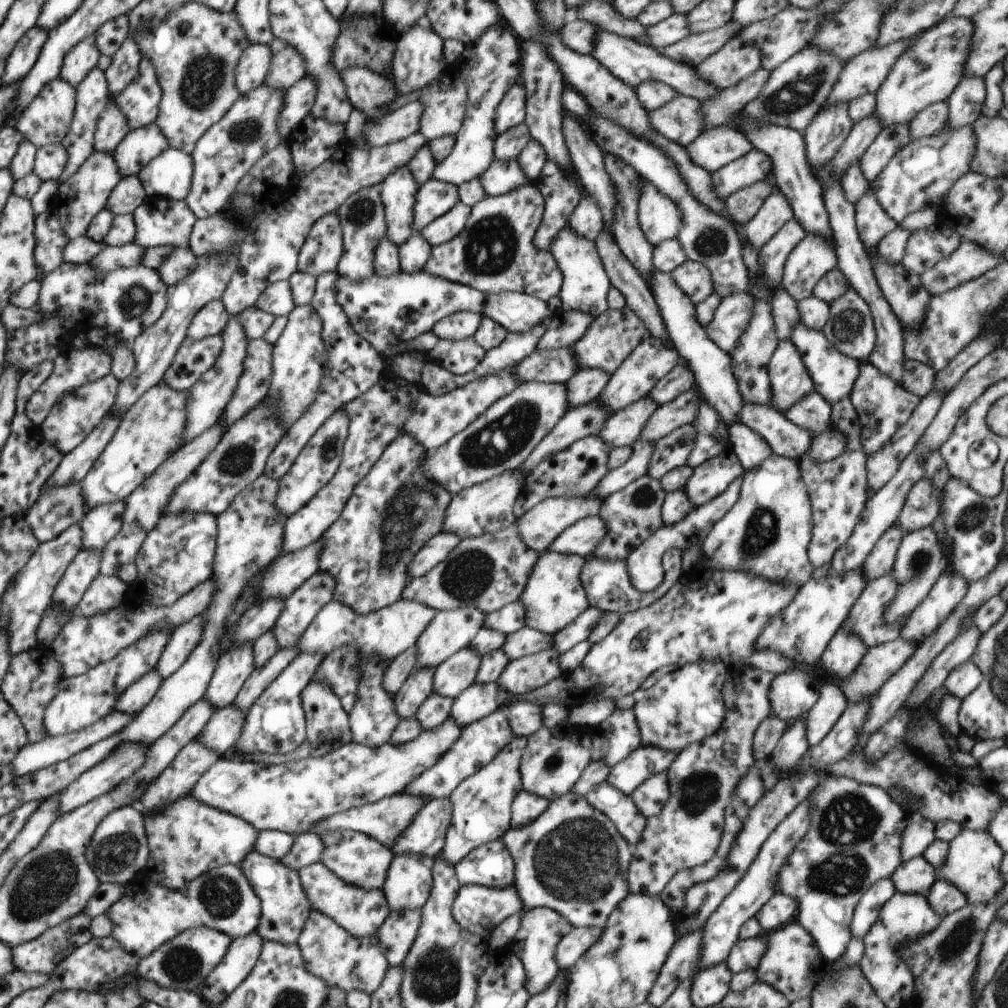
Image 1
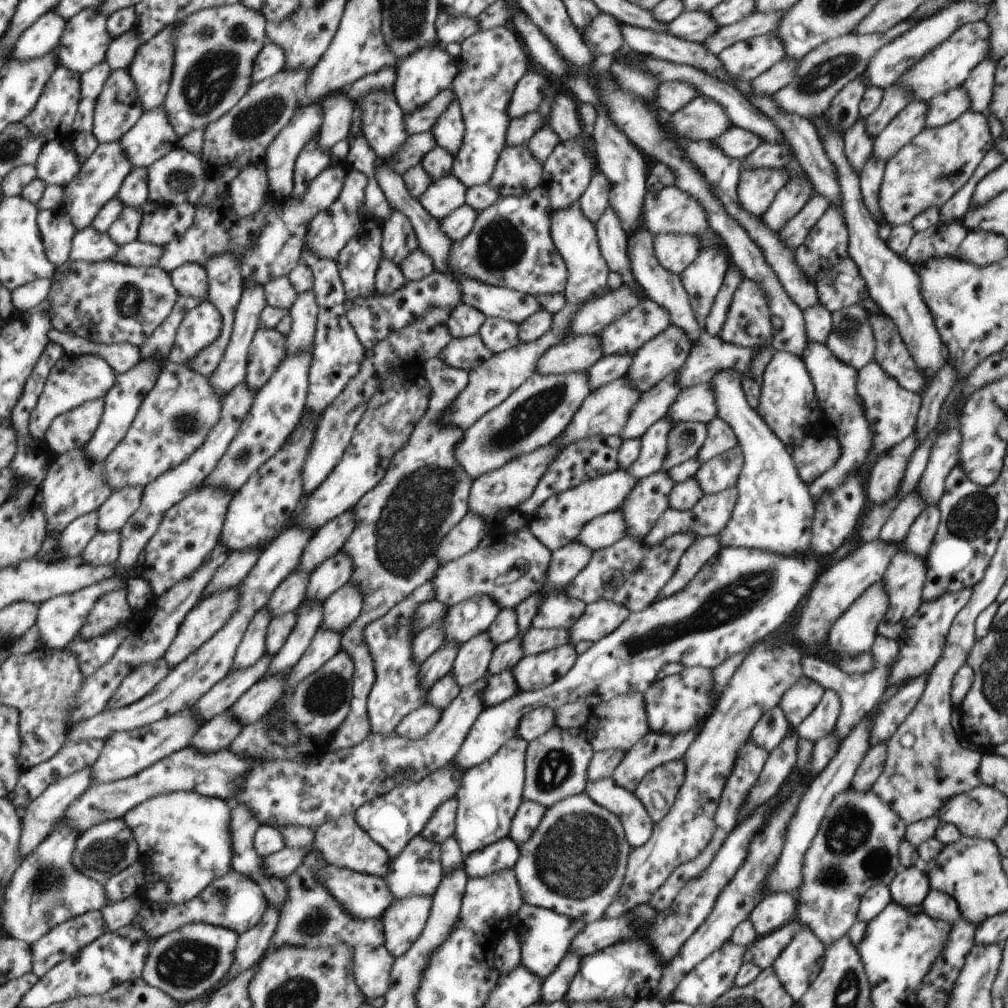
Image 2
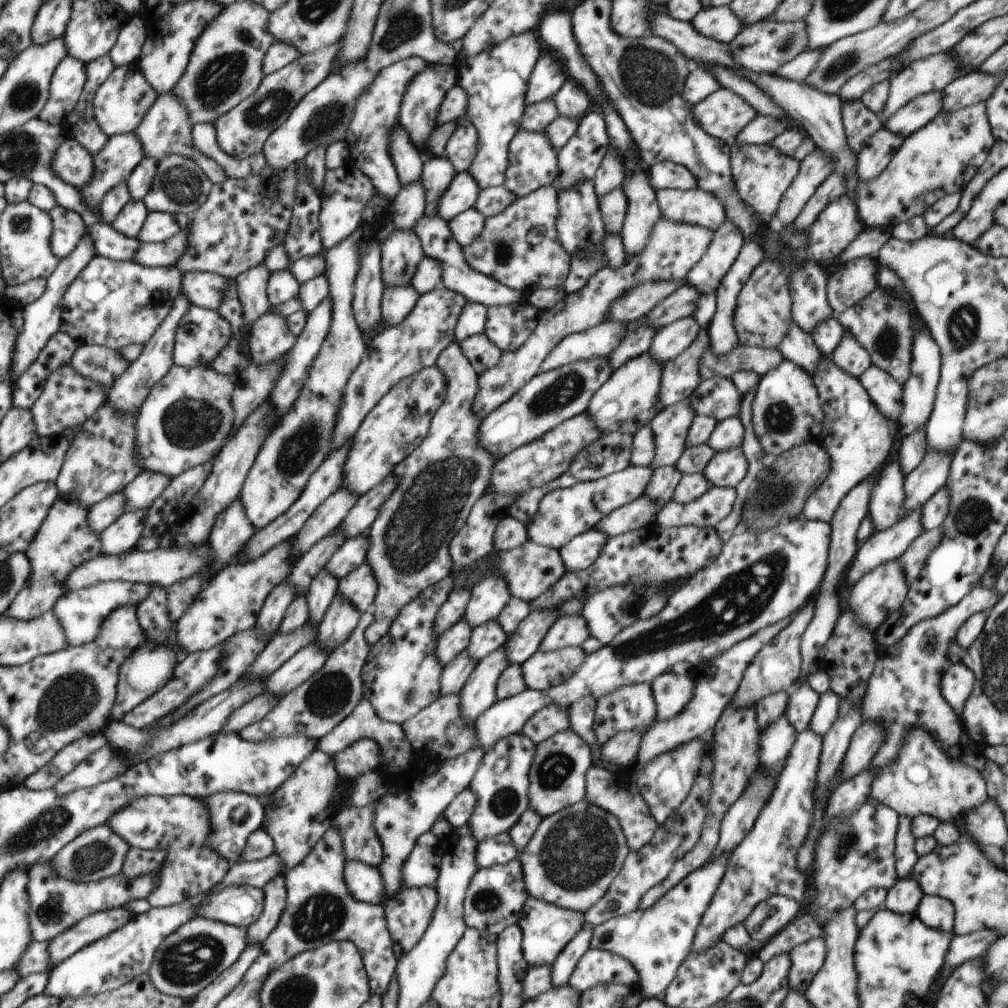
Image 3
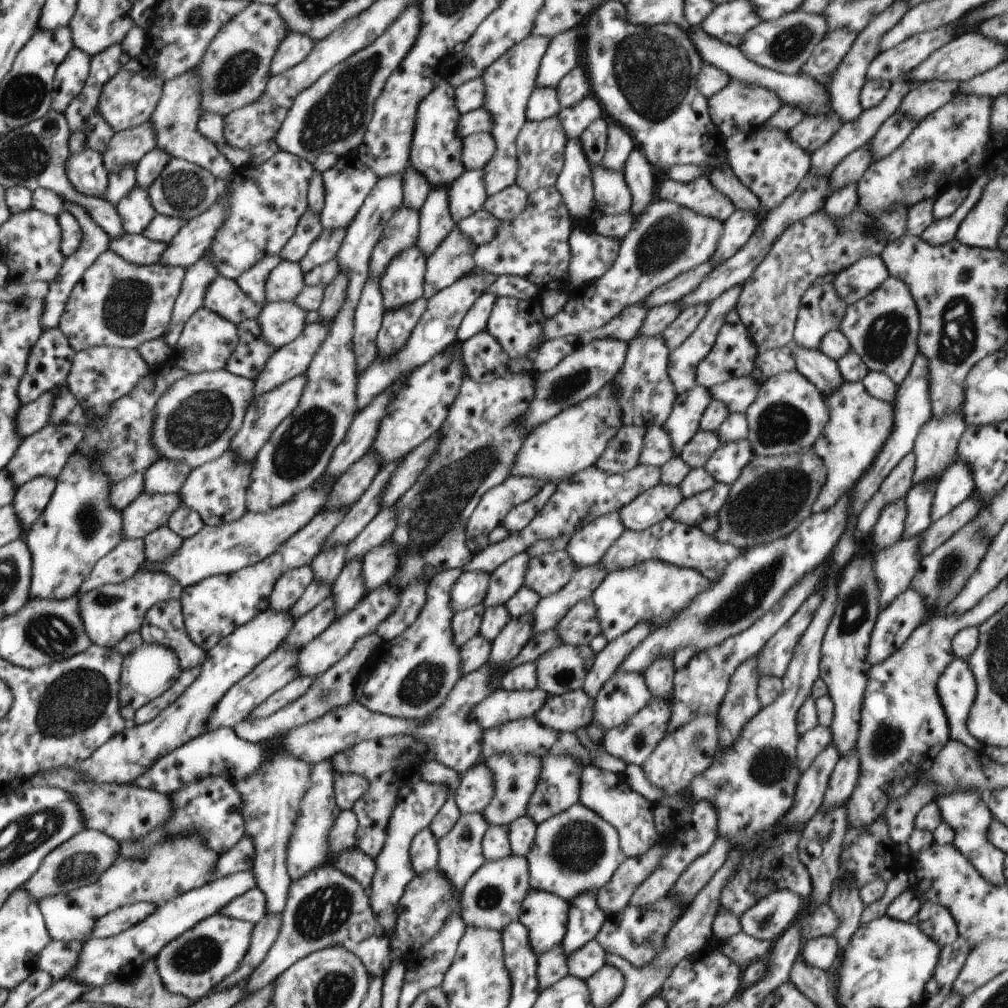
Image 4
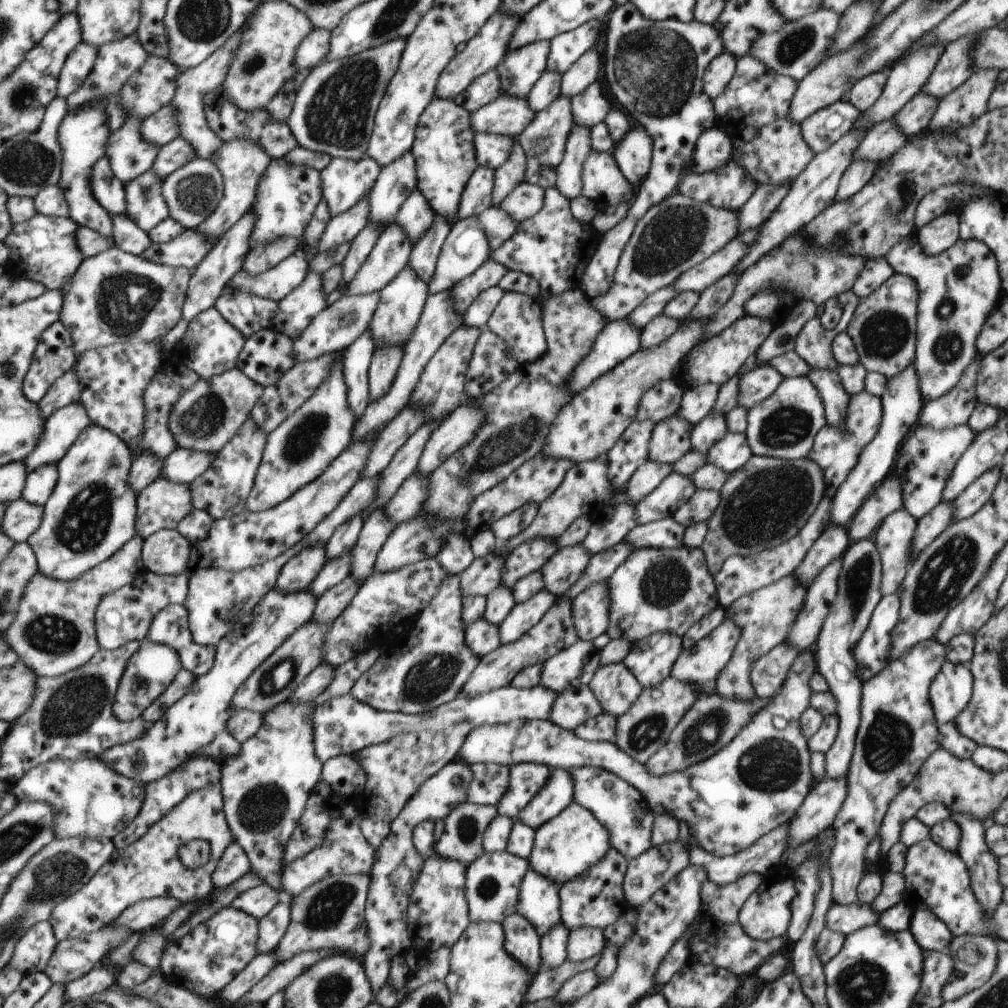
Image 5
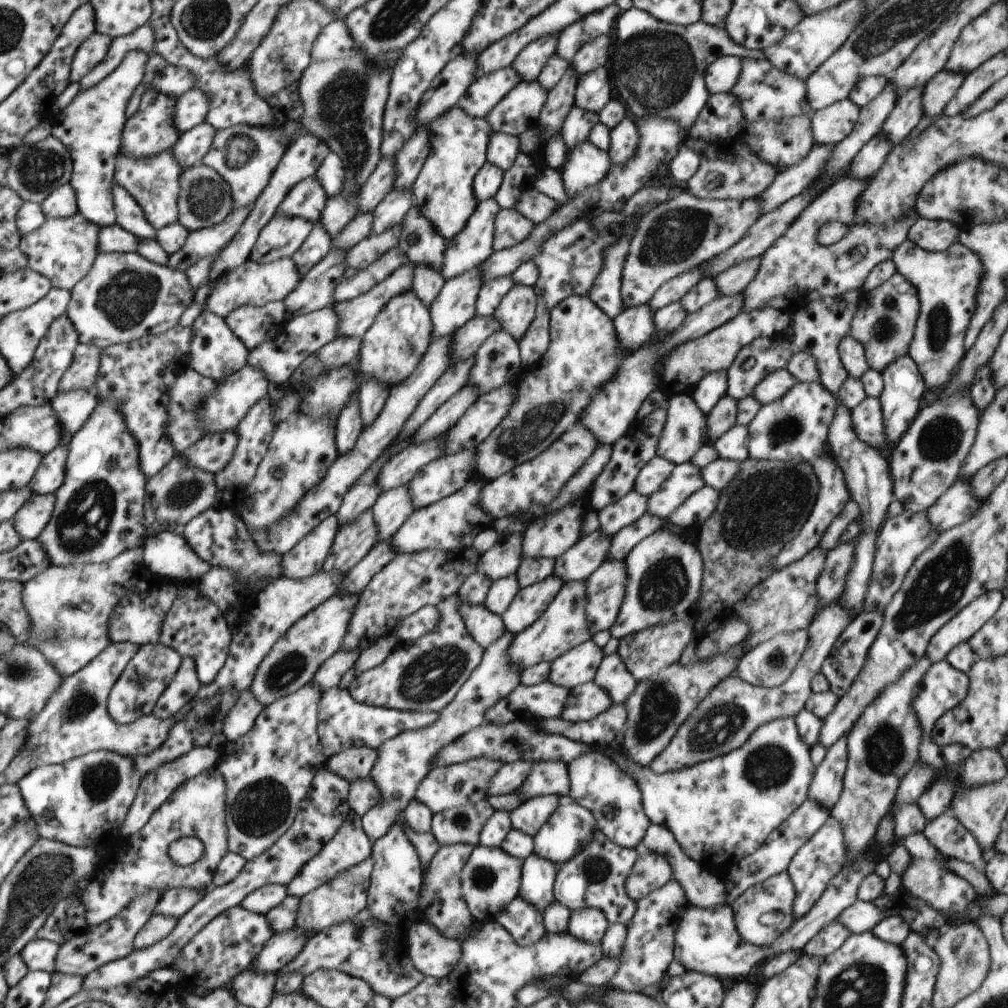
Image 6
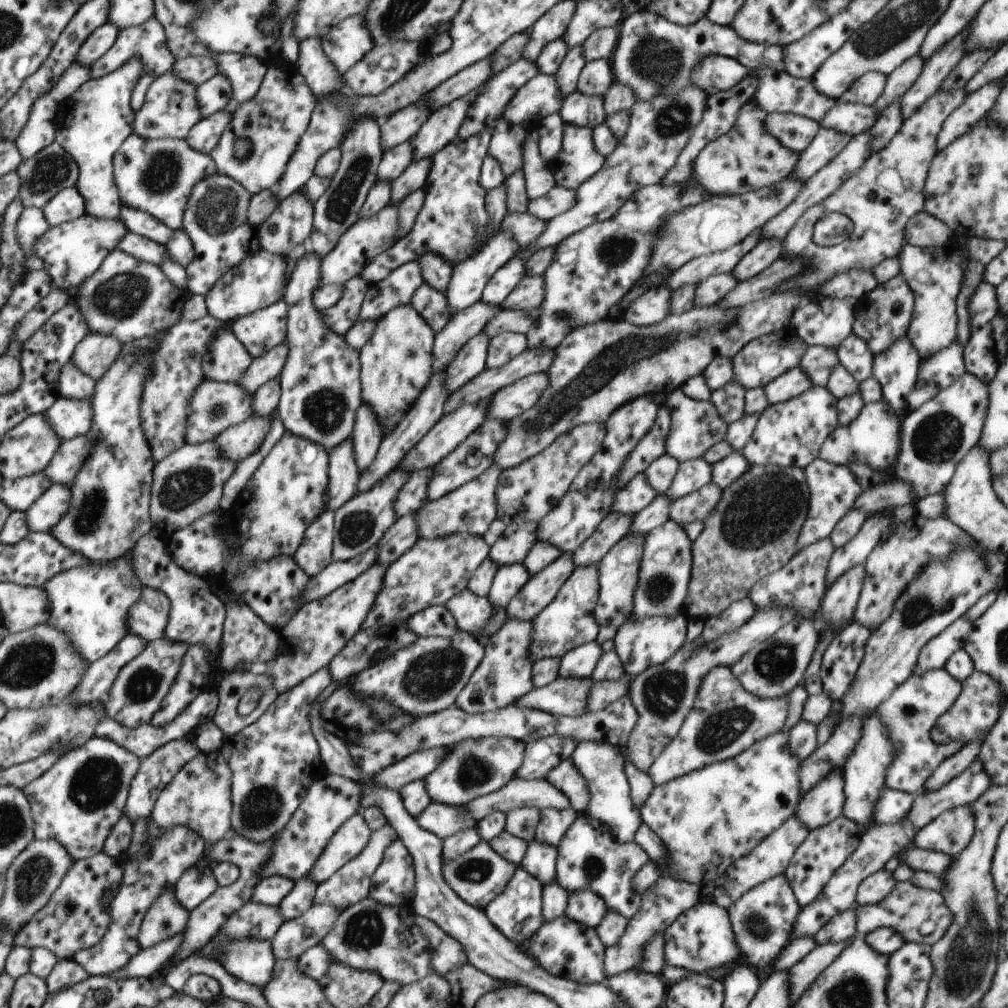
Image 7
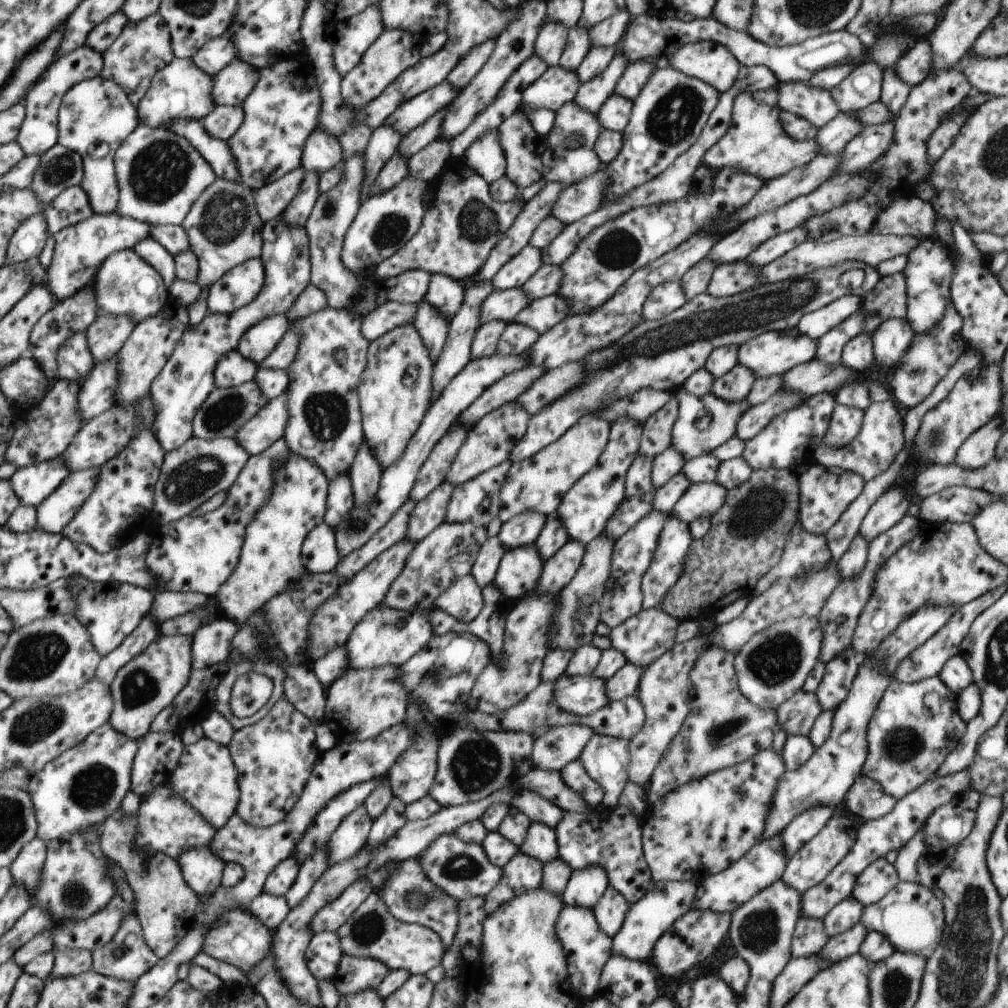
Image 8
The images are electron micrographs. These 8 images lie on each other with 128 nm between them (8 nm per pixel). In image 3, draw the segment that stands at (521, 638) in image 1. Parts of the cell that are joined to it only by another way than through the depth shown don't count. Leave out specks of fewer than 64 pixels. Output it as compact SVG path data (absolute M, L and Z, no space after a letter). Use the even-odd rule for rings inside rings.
M579 616L561 617L556 619L547 631L540 651L556 651L565 647L578 647L589 638L586 622Z

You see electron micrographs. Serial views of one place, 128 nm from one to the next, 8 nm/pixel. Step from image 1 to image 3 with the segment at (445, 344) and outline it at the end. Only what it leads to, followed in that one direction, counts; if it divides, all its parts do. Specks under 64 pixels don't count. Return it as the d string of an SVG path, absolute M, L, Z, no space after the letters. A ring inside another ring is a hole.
M484 333L470 336L470 338L466 338L458 344L478 375L500 361L502 352Z

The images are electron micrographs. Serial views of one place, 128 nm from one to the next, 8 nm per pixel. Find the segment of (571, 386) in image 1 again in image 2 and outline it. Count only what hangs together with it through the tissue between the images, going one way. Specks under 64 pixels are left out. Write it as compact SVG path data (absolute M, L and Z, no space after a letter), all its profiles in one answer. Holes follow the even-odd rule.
M634 353L602 357L586 373L589 388L592 391L624 377L633 362Z

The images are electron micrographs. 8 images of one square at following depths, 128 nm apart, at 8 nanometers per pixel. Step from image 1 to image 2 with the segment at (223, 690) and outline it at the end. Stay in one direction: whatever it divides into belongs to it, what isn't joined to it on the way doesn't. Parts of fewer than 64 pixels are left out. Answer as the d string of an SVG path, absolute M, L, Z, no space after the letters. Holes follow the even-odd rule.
M266 606L254 616L237 647L230 672L246 669L265 656L266 632L273 618Z

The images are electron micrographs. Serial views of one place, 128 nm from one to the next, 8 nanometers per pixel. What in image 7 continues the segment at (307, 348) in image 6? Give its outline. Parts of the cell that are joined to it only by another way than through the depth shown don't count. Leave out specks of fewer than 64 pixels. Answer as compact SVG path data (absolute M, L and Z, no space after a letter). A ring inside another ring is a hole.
M360 276L351 278L343 284L340 300L334 306L320 311L324 324L332 332L344 336L354 326L360 316L360 308L369 286L370 284Z

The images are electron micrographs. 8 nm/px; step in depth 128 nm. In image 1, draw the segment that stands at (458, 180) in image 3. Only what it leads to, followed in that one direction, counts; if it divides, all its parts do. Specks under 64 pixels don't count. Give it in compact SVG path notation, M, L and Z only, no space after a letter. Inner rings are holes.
M434 179L421 184L415 197L412 230L416 233L439 216L446 214L460 201L456 185Z

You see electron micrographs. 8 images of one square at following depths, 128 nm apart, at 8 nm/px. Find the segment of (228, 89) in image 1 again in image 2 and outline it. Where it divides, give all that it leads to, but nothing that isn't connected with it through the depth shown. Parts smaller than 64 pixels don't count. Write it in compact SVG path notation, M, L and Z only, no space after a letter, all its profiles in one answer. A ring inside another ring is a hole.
M241 2L198 10L175 24L172 32L175 41L174 72L171 74L170 92L162 108L178 139L181 140L193 131L206 129L212 122L229 112L248 92L252 85L251 73L255 59L268 42L265 24L262 12L252 11Z

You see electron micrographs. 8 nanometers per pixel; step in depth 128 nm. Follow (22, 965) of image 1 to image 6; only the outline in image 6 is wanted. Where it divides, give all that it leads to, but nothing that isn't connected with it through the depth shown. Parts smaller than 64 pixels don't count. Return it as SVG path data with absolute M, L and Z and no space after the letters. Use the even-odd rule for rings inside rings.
M182 888L182 890L168 890L159 896L156 907L153 909L154 915L173 917L180 919L188 910L192 909L205 896L204 891Z

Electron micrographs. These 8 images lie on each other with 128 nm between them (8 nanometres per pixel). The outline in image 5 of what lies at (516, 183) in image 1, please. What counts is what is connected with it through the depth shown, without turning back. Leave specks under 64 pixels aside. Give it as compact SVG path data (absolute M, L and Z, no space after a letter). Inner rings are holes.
M556 96L556 100L534 115L534 120L519 134L518 141L526 154L526 183L536 184L542 188L554 187L557 181L557 168L560 164L566 144L566 138L574 118L572 116L572 100L568 96Z

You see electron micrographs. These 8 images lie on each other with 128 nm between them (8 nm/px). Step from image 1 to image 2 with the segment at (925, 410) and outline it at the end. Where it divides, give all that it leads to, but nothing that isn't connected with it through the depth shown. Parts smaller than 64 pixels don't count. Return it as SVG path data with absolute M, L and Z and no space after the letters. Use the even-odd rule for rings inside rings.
M913 433L878 458L868 474L866 486L868 501L878 505L897 494L907 461L918 444L917 434Z

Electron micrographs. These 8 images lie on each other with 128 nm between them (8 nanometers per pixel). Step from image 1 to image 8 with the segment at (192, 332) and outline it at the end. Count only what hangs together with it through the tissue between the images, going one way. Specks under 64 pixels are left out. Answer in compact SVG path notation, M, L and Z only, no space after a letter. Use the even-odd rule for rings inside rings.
M237 350L224 354L214 370L216 389L234 388L248 381L254 381L258 365L244 358Z

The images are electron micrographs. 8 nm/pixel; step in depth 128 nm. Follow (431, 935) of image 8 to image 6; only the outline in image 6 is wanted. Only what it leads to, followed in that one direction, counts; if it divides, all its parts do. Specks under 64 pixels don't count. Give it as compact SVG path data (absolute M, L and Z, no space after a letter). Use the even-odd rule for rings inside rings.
M365 908L356 917L308 939L304 949L276 973L276 979L278 974L300 974L306 977L316 970L338 970L352 977L362 978L373 989L374 994L386 996L391 1002L397 1000L416 988L425 977L410 964L408 954L398 956L385 944L386 933L387 927L376 923Z

